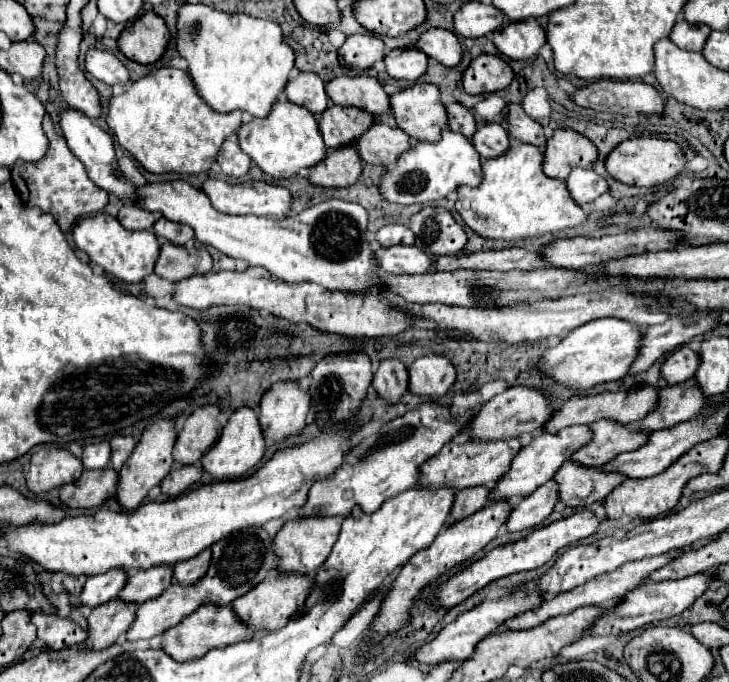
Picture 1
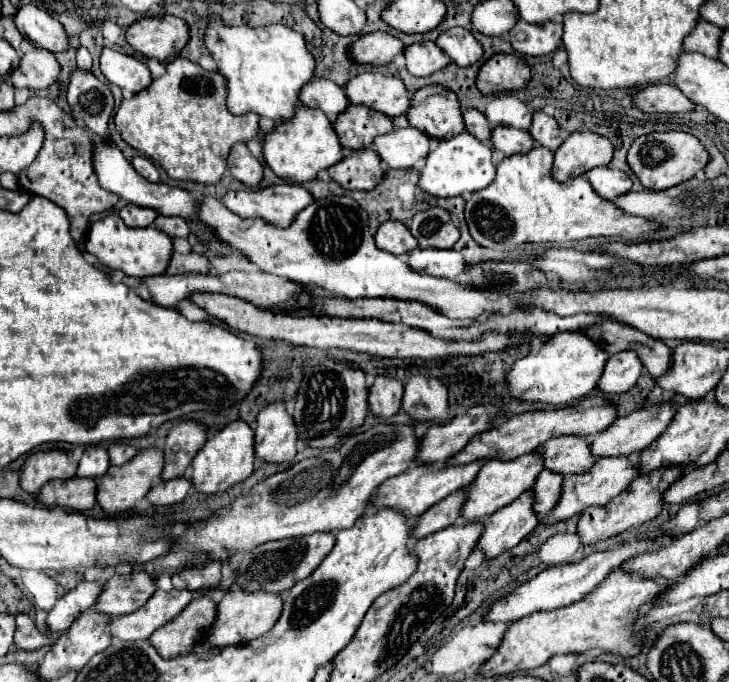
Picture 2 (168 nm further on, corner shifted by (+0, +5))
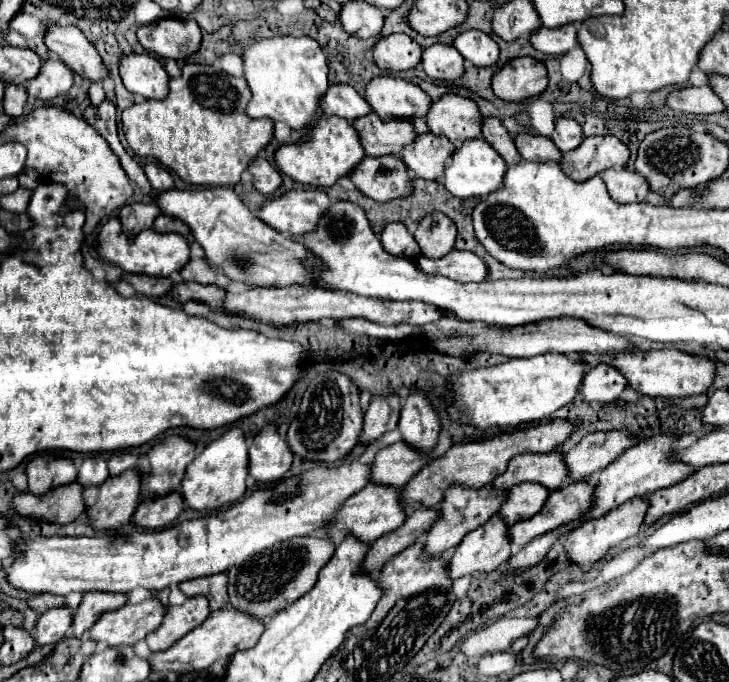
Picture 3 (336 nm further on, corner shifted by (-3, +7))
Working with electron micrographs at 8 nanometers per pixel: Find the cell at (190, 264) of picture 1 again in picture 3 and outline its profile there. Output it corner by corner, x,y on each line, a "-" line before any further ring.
198,258
198,260
190,260
182,270
180,270
182,280
186,282
200,282
200,284
218,284
218,270
212,268
206,260

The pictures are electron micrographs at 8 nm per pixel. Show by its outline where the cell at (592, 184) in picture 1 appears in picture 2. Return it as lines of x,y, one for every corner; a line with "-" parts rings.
609,166
593,168
585,176
589,178
589,182
597,190
597,194
601,194
607,200
613,200
613,198
619,198
619,196
627,194
633,186
631,178
625,172
609,168

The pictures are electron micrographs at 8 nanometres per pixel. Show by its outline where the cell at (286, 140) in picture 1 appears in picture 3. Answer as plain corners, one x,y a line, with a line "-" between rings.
320,116
316,126
310,130
308,138
296,142
296,144
282,144
276,154
276,166
280,168
282,174
290,176
292,180
306,184
306,186
316,186
316,188
326,188
336,182
336,178
346,176
362,158
364,150
360,146
358,134
352,128
350,122
344,118
336,116

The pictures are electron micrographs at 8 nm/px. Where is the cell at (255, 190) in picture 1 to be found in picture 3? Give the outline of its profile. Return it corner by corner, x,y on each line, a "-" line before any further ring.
290,190
278,198
266,200
258,210
256,218
266,222
268,226
288,232
294,238
300,238
306,232
316,228
318,218
328,210
330,198
324,190

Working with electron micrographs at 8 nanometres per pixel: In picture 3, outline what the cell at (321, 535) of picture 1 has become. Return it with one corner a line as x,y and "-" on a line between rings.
304,536
304,538
284,540
264,552
258,552
256,556
248,558
244,564
232,566
228,570
230,604
236,610
252,614
254,618
274,616
276,612
296,602
302,594
306,594
314,586
320,568
332,558
334,548
336,548
334,542
326,536
324,538

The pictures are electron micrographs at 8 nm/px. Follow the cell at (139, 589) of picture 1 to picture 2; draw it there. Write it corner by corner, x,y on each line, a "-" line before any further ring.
139,570
133,578
121,578
121,574
111,576
95,602
95,610
109,618
117,614
127,614
143,606
151,598
155,582
149,582
149,576

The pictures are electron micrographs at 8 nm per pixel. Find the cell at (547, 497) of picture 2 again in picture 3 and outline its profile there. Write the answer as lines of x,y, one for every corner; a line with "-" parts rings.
516,484
516,488
510,488
508,500
504,502
500,514
510,526
520,520
528,520
540,512
544,500
548,500
548,494
550,490
540,488
540,484

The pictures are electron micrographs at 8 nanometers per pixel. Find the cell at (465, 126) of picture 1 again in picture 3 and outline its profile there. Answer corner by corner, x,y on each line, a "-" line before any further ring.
498,118
482,120
482,136
506,160
506,164
520,162
520,154
516,152
516,146
514,146
512,138
508,136
508,130
502,126
502,122

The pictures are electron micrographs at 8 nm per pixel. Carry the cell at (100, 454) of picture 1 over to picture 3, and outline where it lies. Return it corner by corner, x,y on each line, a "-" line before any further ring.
86,456
80,472
78,472
78,482
82,486
90,486
90,484
102,484
108,478
108,466
106,466
106,458
104,456

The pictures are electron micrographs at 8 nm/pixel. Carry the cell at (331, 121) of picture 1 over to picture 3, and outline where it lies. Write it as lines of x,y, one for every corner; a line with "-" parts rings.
374,112
354,120
352,124
360,136
360,144
366,156
398,154
416,136
408,120
386,120
382,122

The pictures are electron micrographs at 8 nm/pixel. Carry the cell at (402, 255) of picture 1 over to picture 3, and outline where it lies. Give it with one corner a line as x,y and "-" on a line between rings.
450,250
444,258
432,260
426,256
418,258
418,266
428,274
440,274
456,282
482,282
486,280
486,264
472,252

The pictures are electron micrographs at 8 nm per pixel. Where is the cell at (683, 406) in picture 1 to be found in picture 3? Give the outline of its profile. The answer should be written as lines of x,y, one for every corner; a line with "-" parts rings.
592,432
586,434
576,448
564,454
564,462
570,470
572,480
588,478
590,474
604,470
616,456
626,452
626,448
636,446
640,440
624,436
624,432

